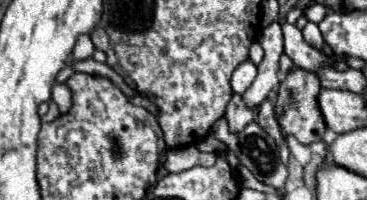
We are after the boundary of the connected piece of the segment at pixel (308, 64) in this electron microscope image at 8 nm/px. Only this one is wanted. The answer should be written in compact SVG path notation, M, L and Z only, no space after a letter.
M287 22L283 24L283 36L285 36L285 54L293 60L297 68L317 72L321 68L333 68L337 62L343 62L343 56L339 54L329 56L327 52L307 44L301 36L301 30L293 24L287 24Z

